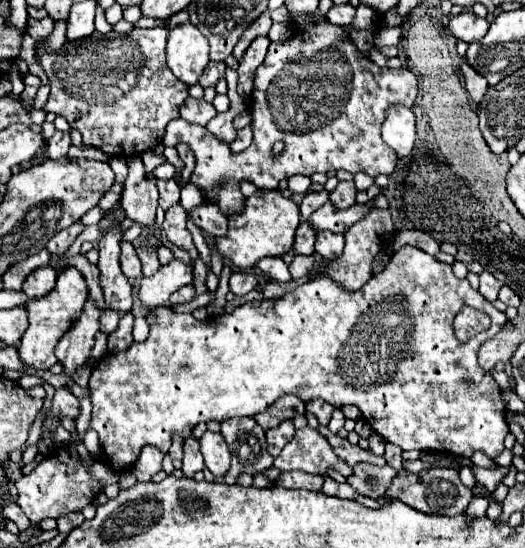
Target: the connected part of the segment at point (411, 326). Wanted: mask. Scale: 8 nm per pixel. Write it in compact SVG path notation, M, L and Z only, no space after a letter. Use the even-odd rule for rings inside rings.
M402 247L398 253L394 253L394 257L390 259L390 263L384 267L384 271L380 271L378 275L374 275L360 291L356 293L346 293L342 287L338 287L332 279L328 277L314 277L312 281L296 287L294 291L286 293L282 299L270 299L270 301L262 301L262 303L244 303L242 307L234 309L234 313L224 313L224 315L212 315L204 321L196 321L190 313L174 313L170 311L168 307L156 307L154 311L154 317L156 317L156 323L150 325L150 335L144 343L132 343L126 351L120 351L120 353L106 353L92 369L92 375L90 375L90 399L92 399L92 419L90 419L90 427L98 433L98 441L100 441L100 457L96 455L90 455L88 459L82 459L82 457L74 457L70 447L66 445L60 445L56 447L48 457L44 457L36 469L26 475L26 477L20 477L16 481L16 487L18 487L18 505L20 509L28 515L28 519L32 523L38 523L46 517L62 517L62 515L68 515L68 513L76 513L76 511L82 511L86 505L90 505L98 493L102 493L102 483L92 477L88 473L88 467L96 461L102 461L106 465L110 465L114 471L126 471L130 469L136 459L140 457L140 451L146 447L146 445L152 445L152 447L158 447L162 453L168 453L168 447L172 445L172 435L174 433L180 433L182 437L188 437L192 433L192 429L198 425L198 423L208 423L208 421L226 421L226 419L232 419L232 417L254 417L256 413L262 413L264 409L268 409L278 397L282 395L296 395L300 397L304 403L308 401L314 401L314 399L324 399L328 403L332 403L334 407L340 407L340 405L356 405L362 413L362 417L368 421L368 425L378 433L382 435L388 443L396 443L400 445L402 449L420 449L420 451L438 451L442 455L460 455L460 457L470 457L474 451L484 451L486 455L490 457L496 457L502 449L504 449L504 437L508 435L508 423L506 423L506 405L502 401L502 389L498 387L498 383L492 379L492 375L488 371L484 371L480 365L478 365L478 349L484 341L492 339L502 327L504 323L508 321L504 313L496 311L496 307L486 301L476 289L470 287L468 279L458 279L454 273L452 273L452 265L444 265L440 261L436 261L432 255L416 249L416 247ZM468 305L468 307L476 307L478 311L486 313L492 323L490 323L490 329L480 333L478 337L470 339L467 343L460 343L454 333L453 323L454 317L460 313L460 309Z

